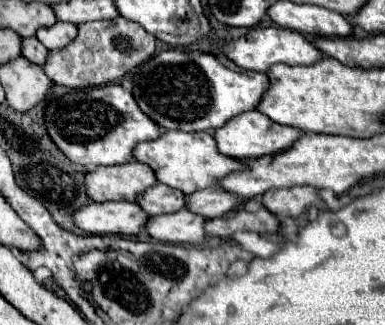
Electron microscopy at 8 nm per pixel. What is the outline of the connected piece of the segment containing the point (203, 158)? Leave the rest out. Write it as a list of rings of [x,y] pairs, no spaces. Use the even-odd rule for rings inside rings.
[[[167,131],[155,141],[139,143],[135,147],[135,157],[141,163],[147,163],[153,167],[159,183],[165,183],[173,189],[183,191],[185,195],[191,195],[191,191],[201,191],[205,187],[217,185],[225,175],[231,171],[241,171],[247,165],[239,159],[219,155],[217,151],[217,141],[211,133],[185,133],[185,131]]]

